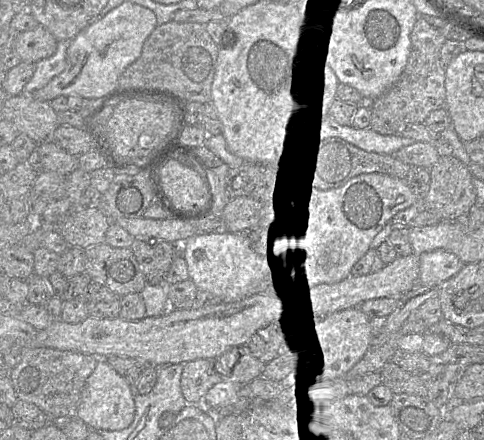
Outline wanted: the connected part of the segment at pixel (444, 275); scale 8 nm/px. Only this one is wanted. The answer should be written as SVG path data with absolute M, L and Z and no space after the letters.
M435 250L418 256L419 280L417 284L440 286L443 282L455 276L464 263L451 252Z

